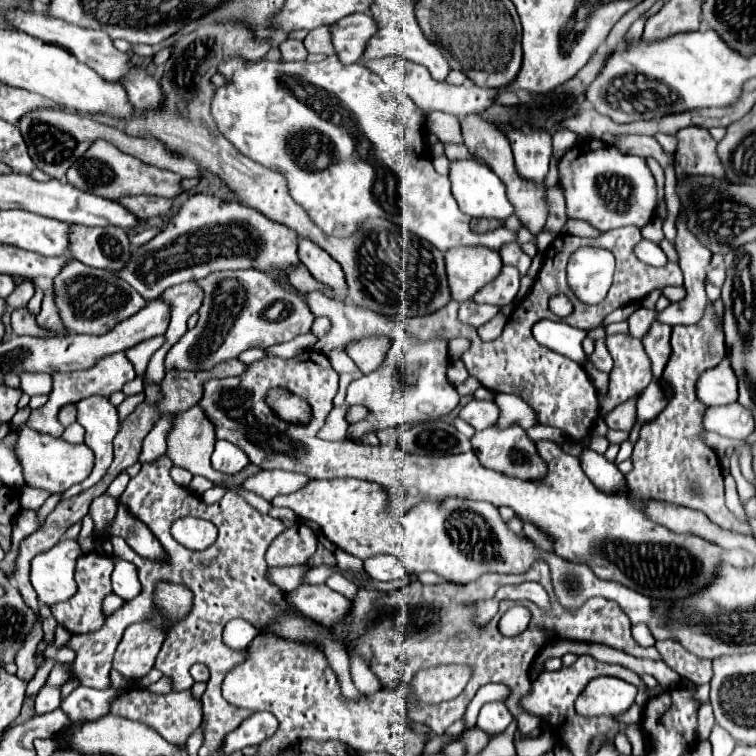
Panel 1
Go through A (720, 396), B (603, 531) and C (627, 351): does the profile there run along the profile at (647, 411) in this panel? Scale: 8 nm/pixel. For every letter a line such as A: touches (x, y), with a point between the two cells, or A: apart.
A: apart
B: touches (663, 406)
C: touches (645, 386)

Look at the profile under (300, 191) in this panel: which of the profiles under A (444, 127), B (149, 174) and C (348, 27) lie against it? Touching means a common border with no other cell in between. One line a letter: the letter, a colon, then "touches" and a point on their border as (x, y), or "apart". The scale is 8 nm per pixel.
A: touches (426, 123)
B: apart
C: touches (341, 61)

